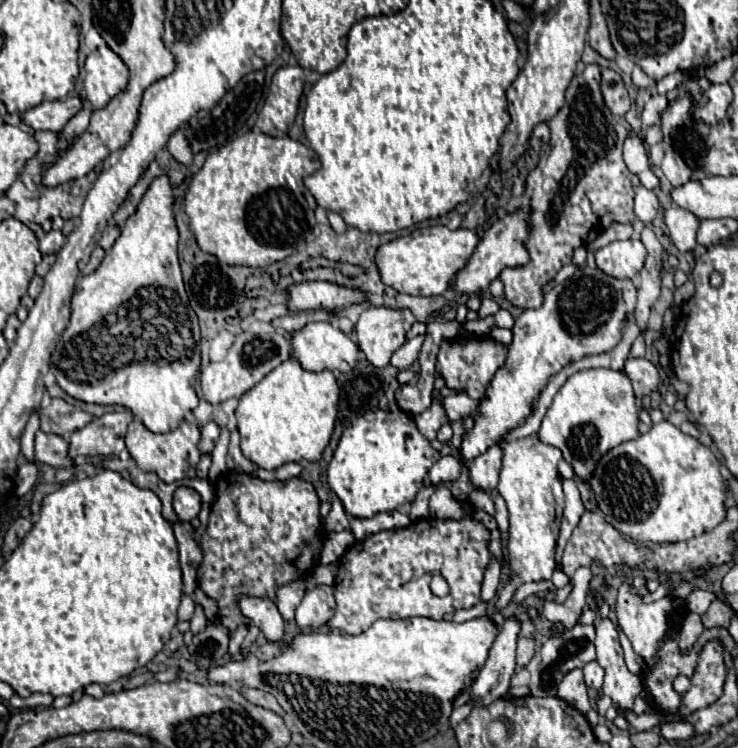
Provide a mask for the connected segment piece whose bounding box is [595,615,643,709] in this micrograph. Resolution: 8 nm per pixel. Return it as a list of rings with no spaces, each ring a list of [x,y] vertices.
[[[599,617],[595,621],[595,647],[597,647],[597,663],[605,669],[605,683],[601,687],[603,695],[613,699],[617,709],[631,709],[633,699],[641,693],[641,679],[625,667],[623,649],[619,645],[619,635],[611,619]]]

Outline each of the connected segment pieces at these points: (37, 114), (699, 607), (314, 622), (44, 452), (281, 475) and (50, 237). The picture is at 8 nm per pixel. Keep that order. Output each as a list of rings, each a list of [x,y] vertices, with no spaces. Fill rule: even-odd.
[[[71,97],[65,101],[41,103],[23,115],[23,123],[33,131],[61,131],[65,123],[81,109],[81,99]]]
[[[697,588],[685,601],[689,611],[703,615],[714,599],[716,599],[716,596],[713,592]]]
[[[323,585],[305,593],[305,597],[295,613],[295,621],[297,621],[299,629],[321,627],[331,619],[333,611],[335,611],[335,601],[329,601],[327,597],[329,597],[329,593]]]
[[[43,431],[35,433],[35,459],[39,463],[47,463],[51,467],[67,469],[73,467],[75,461],[67,455],[69,443],[59,435],[49,435]]]
[[[285,463],[285,465],[281,465],[279,469],[275,469],[275,473],[277,473],[277,479],[291,479],[291,477],[299,477],[299,473],[301,473],[301,467],[299,467],[299,463]]]
[[[49,231],[49,233],[39,241],[39,251],[41,251],[43,255],[47,255],[47,253],[57,253],[57,251],[63,247],[63,243],[65,243],[65,237],[63,237],[61,231]]]

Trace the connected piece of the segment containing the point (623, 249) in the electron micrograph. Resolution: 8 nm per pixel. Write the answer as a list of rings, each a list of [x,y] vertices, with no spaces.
[[[637,239],[613,241],[607,247],[595,251],[597,267],[615,279],[633,279],[645,265],[647,249]]]

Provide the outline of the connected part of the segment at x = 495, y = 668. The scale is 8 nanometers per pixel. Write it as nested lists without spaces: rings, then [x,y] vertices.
[[[515,615],[505,617],[499,625],[499,633],[489,649],[489,657],[479,671],[475,683],[471,685],[471,697],[477,705],[489,705],[495,699],[505,697],[509,689],[509,679],[515,669],[515,647],[519,635],[519,619]]]

